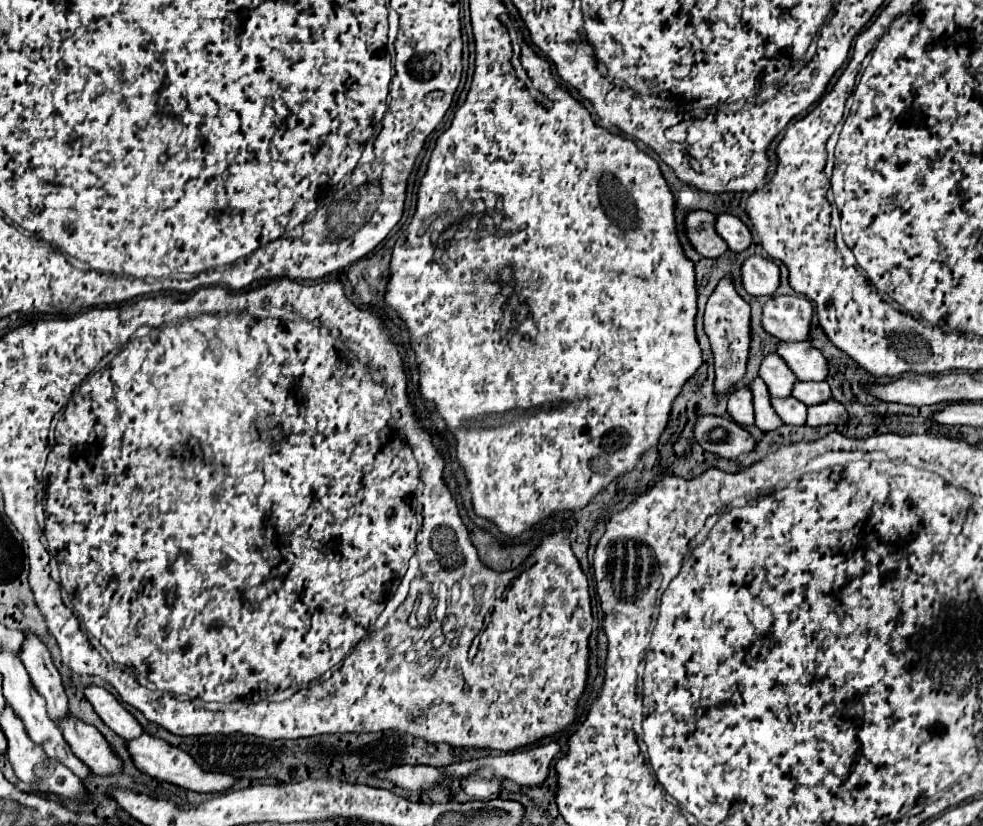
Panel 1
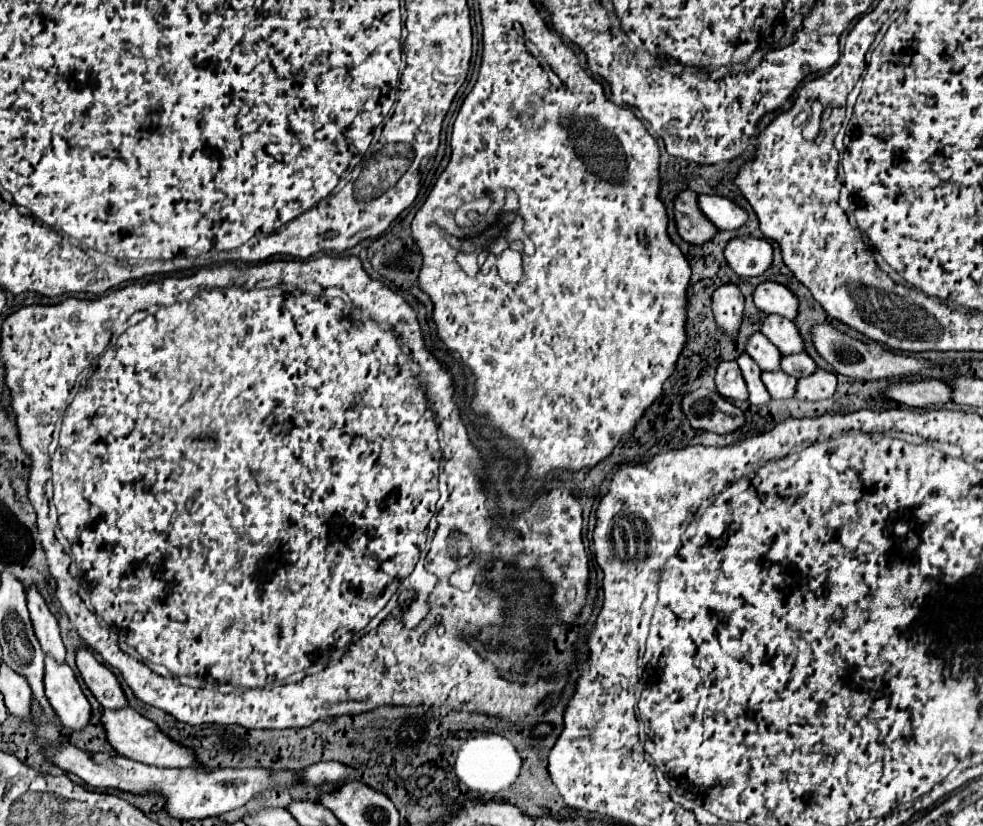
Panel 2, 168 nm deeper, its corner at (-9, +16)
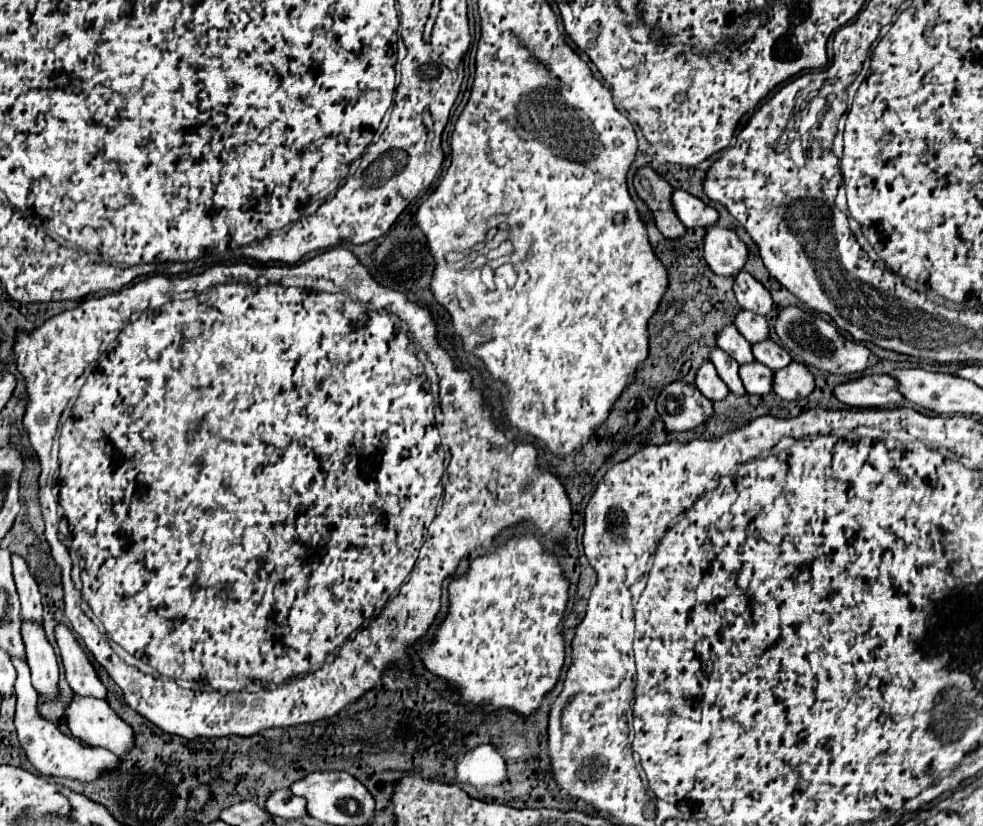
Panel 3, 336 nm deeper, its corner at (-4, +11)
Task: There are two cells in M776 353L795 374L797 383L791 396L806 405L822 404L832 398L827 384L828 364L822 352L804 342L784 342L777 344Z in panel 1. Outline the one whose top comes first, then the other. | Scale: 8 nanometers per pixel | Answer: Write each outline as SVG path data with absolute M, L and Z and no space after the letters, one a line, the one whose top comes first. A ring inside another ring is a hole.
M784 342L777 344L776 353L787 364L791 372L800 381L826 381L828 364L822 352L804 342Z
M800 381L794 384L791 396L806 405L822 404L832 398L831 388L826 381Z

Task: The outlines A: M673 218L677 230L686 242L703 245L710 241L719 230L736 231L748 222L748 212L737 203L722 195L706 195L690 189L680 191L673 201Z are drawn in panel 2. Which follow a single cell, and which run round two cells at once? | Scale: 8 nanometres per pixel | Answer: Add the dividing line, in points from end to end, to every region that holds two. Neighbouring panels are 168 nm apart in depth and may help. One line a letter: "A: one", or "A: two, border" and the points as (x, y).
A: two, border (700, 193), (697, 196), (699, 209), (718, 230)

